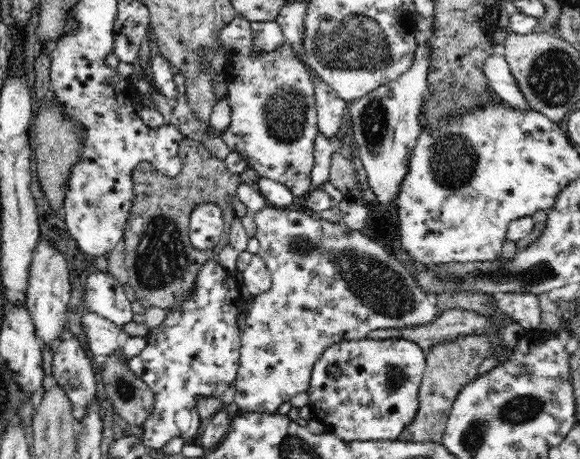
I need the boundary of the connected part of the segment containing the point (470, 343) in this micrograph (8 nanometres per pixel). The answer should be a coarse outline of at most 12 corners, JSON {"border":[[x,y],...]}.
{"border":[[502,329],[427,349],[415,419],[399,441],[442,443],[455,398]]}

